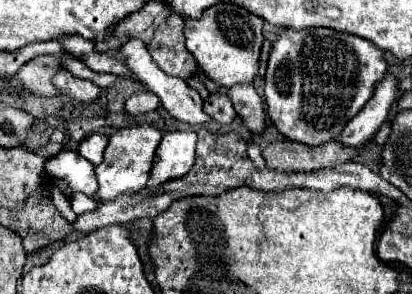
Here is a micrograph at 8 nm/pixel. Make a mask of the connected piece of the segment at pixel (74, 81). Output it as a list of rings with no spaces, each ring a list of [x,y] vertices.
[[[59,70],[53,76],[53,82],[63,92],[65,98],[75,100],[75,102],[95,102],[99,92],[101,92],[101,88],[97,88],[93,82],[81,80],[81,78],[77,78],[65,70]]]

